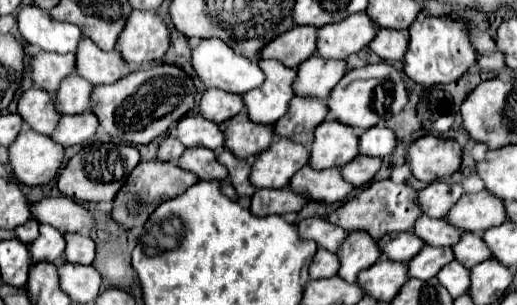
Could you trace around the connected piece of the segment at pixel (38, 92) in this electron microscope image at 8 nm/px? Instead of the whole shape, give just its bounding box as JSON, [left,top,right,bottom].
[17,87,61,135]

